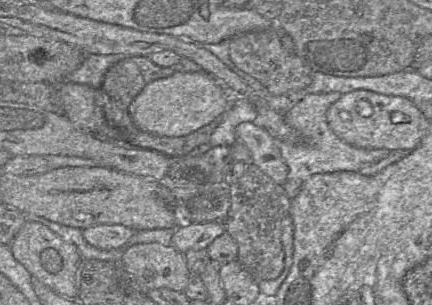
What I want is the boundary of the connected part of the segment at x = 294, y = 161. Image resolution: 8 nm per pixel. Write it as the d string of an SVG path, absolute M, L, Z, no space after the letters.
M339 92L307 94L284 116L286 123L300 134L300 141L296 143L276 140L280 154L289 168L286 181L282 186L290 199L299 193L303 183L314 174L340 171L358 172L362 167L377 163L390 154L388 149L355 147L341 140L333 132L328 125L326 112L341 96L342 94Z

